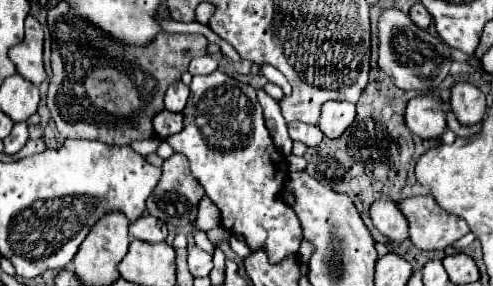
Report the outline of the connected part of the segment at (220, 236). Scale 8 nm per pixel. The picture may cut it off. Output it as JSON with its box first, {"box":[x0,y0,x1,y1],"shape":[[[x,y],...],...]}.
{"box":[206,226,232,246],"shape":[[[216,226],[216,228],[208,230],[206,234],[208,234],[208,240],[210,240],[214,246],[220,246],[220,244],[224,244],[224,242],[228,244],[228,242],[230,242],[230,236],[232,236],[232,232],[224,230],[222,226]]]}

